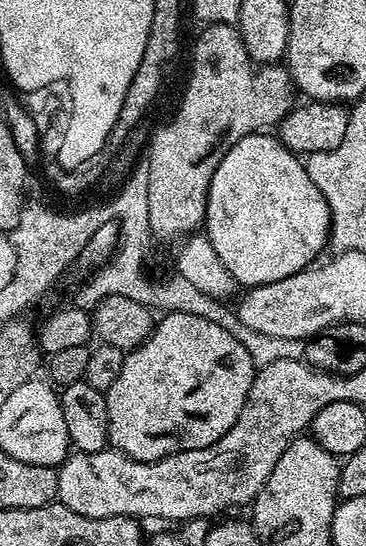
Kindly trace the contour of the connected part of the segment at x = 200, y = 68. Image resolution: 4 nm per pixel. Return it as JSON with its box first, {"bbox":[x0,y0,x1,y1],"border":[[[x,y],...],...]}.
{"bbox":[145,23,297,240],"border":[[[212,23],[202,28],[195,52],[191,55],[191,76],[183,91],[183,100],[175,116],[155,131],[151,148],[145,155],[149,165],[149,229],[156,240],[182,240],[204,226],[207,218],[207,194],[213,173],[234,143],[247,135],[256,134],[266,123],[278,125],[296,106],[297,88],[291,73],[283,65],[259,65],[247,55],[247,47],[239,36],[238,26]]]}

